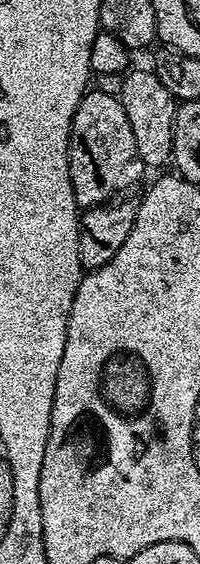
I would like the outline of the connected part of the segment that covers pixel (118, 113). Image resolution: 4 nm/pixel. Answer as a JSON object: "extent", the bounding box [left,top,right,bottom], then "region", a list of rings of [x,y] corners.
{"extent":[68,90,146,209],"region":[[[99,90],[84,93],[82,102],[72,119],[72,139],[75,151],[68,165],[74,186],[74,198],[81,209],[98,208],[115,201],[131,184],[140,180],[146,166],[136,154],[134,130],[126,110],[120,105],[119,96],[111,96]]]}

